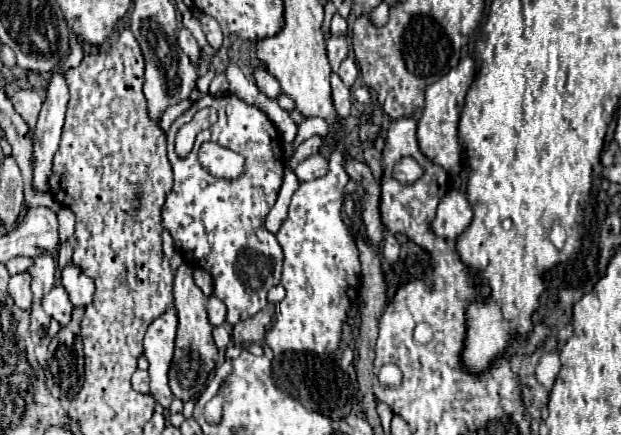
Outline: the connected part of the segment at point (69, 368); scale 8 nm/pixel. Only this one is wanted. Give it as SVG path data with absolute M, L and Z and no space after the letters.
M74 308L72 322L52 340L48 348L48 370L62 398L72 400L84 384L84 354L80 340L82 308Z

